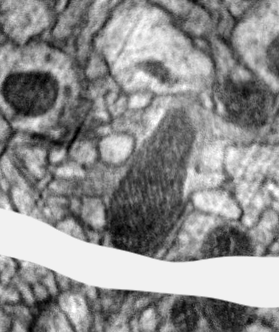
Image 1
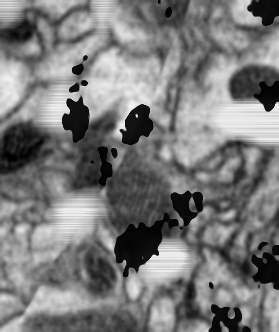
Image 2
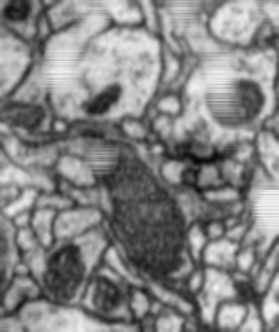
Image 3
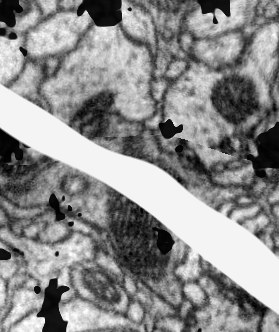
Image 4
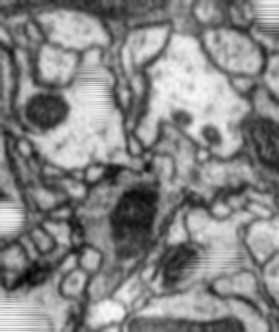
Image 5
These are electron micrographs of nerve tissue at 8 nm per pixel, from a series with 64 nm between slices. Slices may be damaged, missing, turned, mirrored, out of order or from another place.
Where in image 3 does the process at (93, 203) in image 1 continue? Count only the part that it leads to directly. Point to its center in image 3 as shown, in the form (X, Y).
(197, 236)

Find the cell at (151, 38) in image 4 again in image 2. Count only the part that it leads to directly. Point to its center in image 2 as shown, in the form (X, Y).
(131, 32)

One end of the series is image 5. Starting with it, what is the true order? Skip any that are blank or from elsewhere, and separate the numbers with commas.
5, 4, 2, 3, 1

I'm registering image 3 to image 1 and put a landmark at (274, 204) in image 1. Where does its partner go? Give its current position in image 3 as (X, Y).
(20, 222)

